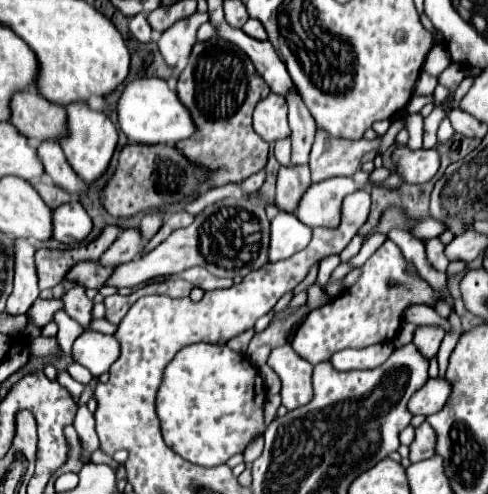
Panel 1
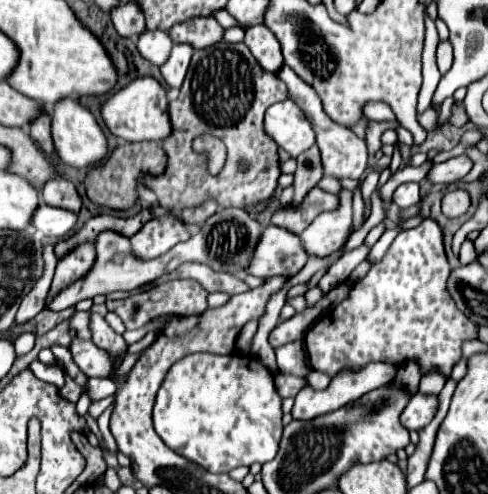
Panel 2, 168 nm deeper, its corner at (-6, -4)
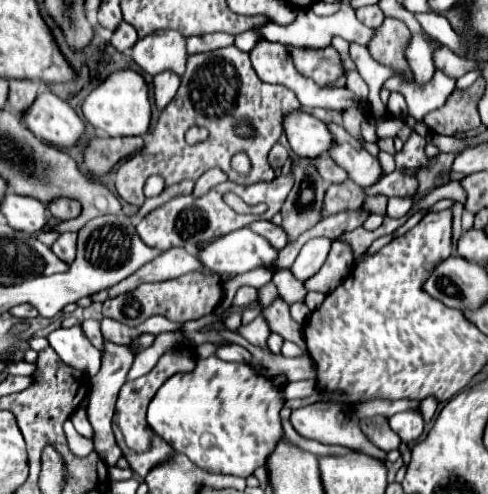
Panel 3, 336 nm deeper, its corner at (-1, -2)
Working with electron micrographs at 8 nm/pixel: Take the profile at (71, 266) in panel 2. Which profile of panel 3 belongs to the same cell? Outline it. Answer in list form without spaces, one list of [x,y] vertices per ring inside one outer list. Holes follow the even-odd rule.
[[[62,233],[58,241],[54,241],[54,247],[50,247],[62,261],[72,263],[76,255],[76,233]]]

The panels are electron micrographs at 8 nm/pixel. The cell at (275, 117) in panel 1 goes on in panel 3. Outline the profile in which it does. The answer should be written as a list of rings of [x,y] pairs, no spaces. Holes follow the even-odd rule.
[[[294,111],[284,119],[284,133],[288,135],[290,147],[298,157],[322,157],[330,151],[334,135],[328,125],[314,115]]]

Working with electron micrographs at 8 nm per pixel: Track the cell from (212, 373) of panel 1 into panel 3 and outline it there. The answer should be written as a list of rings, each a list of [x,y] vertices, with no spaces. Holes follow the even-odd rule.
[[[216,355],[208,359],[200,359],[192,373],[176,373],[170,377],[148,407],[148,425],[166,439],[174,451],[180,451],[190,457],[200,469],[222,475],[248,477],[254,469],[266,463],[266,457],[276,447],[276,443],[284,437],[280,425],[280,409],[284,401],[280,391],[264,379],[252,365],[248,363],[226,363]]]

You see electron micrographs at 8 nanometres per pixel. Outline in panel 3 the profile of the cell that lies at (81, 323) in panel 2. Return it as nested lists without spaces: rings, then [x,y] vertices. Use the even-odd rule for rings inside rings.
[[[88,319],[88,321],[82,321],[82,329],[84,329],[86,337],[90,339],[90,343],[92,343],[96,349],[102,351],[102,341],[104,341],[104,339],[102,339],[102,333],[100,333],[100,323]]]

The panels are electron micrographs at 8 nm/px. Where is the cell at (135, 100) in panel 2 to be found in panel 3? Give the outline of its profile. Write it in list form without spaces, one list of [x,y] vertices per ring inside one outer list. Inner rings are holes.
[[[120,69],[110,73],[82,103],[82,113],[92,127],[106,131],[110,137],[146,135],[150,127],[150,97],[148,85],[132,69]]]

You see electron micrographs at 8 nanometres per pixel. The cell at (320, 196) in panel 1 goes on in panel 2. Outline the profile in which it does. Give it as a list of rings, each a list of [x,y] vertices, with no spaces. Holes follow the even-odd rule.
[[[341,189],[339,207],[335,211],[323,211],[313,223],[299,235],[303,247],[311,257],[327,257],[339,251],[351,235],[351,201],[353,191]]]

